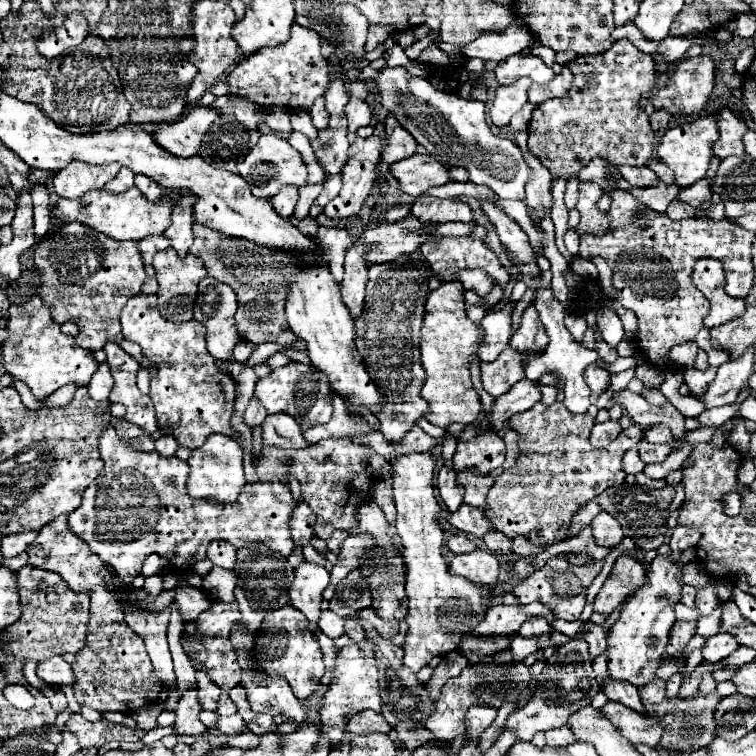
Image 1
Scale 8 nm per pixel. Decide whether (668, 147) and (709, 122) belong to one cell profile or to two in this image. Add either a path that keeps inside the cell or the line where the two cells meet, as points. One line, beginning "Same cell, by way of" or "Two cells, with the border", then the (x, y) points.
Same cell, by way of (673, 145)

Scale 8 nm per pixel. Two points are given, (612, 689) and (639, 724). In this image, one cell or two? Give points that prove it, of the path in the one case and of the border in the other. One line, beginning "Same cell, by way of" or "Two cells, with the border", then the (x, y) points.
Two cells, with the border (610, 701), (615, 701), (616, 703), (625, 705), (627, 708), (633, 709), (635, 712), (646, 714)

